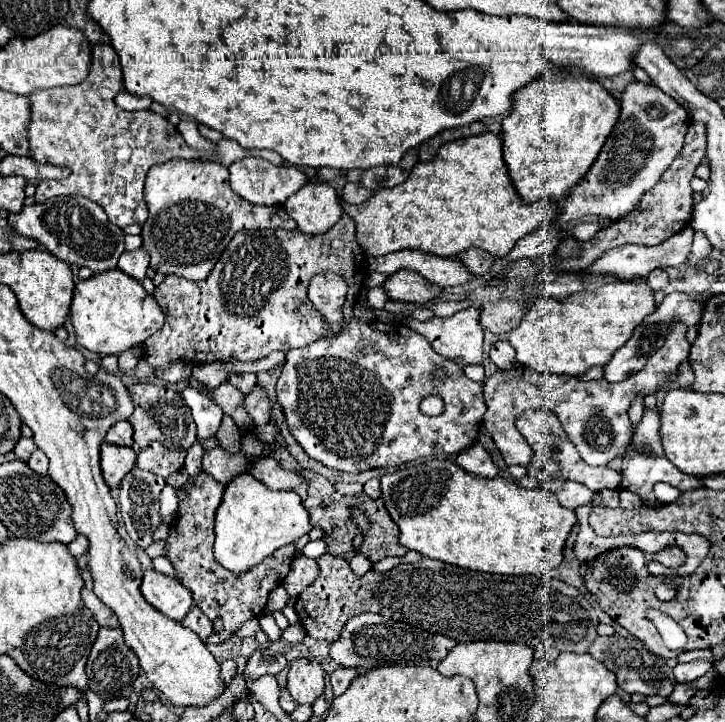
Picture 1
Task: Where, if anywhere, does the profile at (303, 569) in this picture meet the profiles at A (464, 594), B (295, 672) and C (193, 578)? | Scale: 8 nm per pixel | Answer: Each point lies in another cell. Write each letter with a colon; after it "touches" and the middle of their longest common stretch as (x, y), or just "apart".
A: touches (314, 579)
B: apart
C: touches (290, 569)

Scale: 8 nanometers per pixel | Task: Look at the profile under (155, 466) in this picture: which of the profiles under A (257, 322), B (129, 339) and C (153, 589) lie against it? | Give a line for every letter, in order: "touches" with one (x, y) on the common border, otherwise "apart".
A: apart
B: apart
C: apart

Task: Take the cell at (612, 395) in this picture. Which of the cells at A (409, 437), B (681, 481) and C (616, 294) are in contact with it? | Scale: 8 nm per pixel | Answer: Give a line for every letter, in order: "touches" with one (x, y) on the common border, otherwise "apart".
A: touches (484, 404)
B: touches (631, 441)
C: touches (545, 371)

